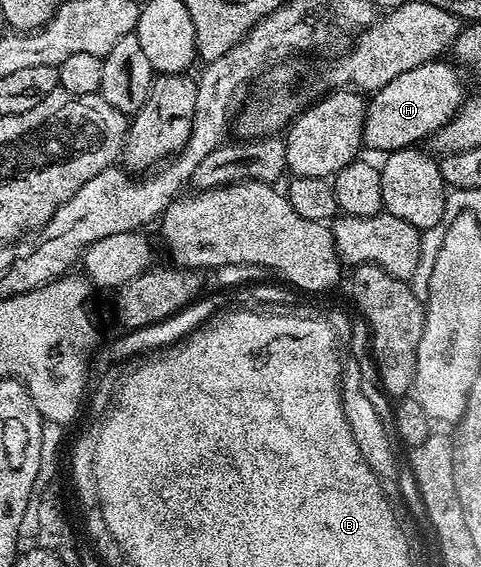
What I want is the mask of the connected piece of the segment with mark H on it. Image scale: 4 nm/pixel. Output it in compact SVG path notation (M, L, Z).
M443 62L417 65L417 69L393 77L389 85L367 99L363 141L368 148L390 153L422 144L422 139L423 142L430 140L437 129L444 127L458 113L465 98L460 72L450 62Z

